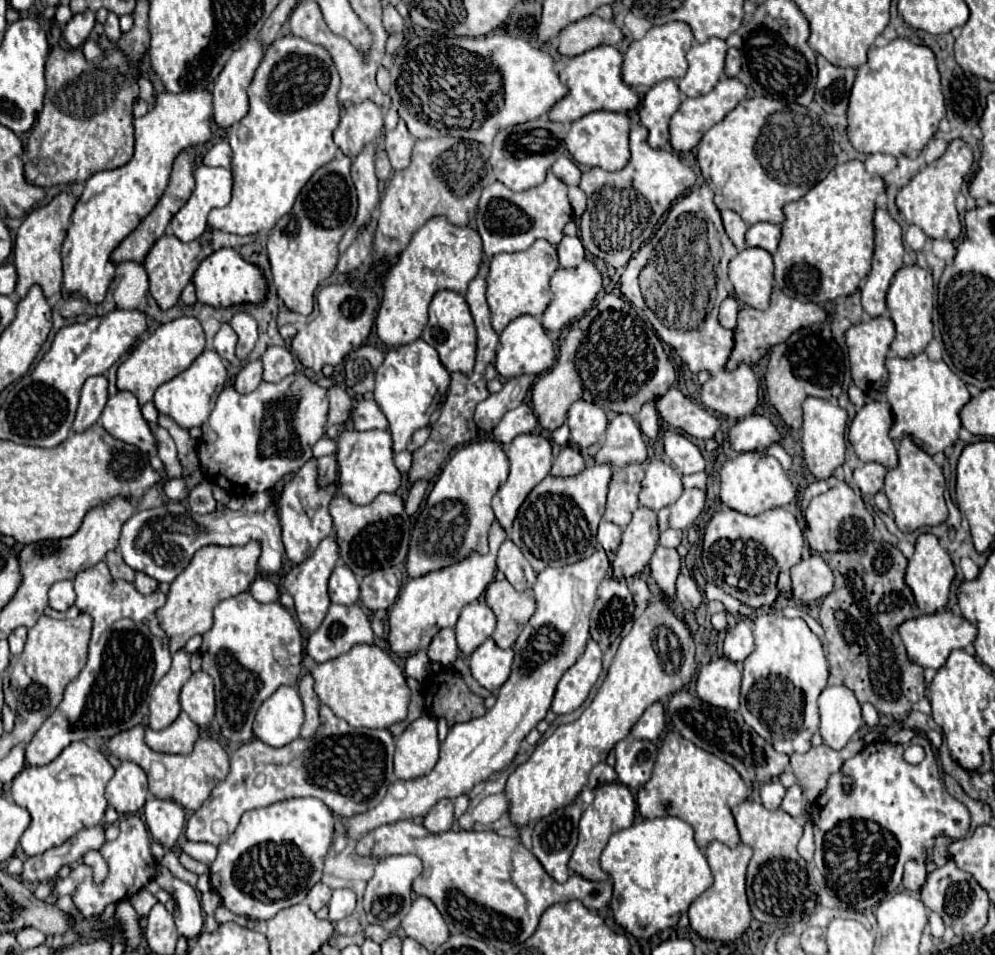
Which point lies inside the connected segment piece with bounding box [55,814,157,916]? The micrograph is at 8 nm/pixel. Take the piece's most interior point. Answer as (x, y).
(131, 866)

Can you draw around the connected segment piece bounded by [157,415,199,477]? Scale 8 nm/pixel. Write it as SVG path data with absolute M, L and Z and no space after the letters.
M159 415L157 422L169 432L175 441L183 476L193 473L199 465L197 442L190 437L188 430L180 428L169 416Z

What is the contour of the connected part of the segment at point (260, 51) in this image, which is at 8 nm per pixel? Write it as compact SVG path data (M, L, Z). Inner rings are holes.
M257 38L255 40L247 40L241 48L237 48L229 56L225 68L221 70L221 74L219 74L217 82L215 82L215 88L213 88L213 118L215 118L215 122L221 128L233 126L249 110L249 104L247 104L247 88L249 88L249 84L253 80L253 74L255 74L257 66L263 60L263 54L265 54L265 46L261 44L261 40L257 40Z

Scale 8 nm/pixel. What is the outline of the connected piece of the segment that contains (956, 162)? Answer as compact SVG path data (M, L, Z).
M953 140L947 152L921 170L905 188L897 194L897 208L909 224L919 226L933 240L955 240L961 234L961 222L955 208L955 198L961 192L963 180L973 166L973 152L963 140Z

